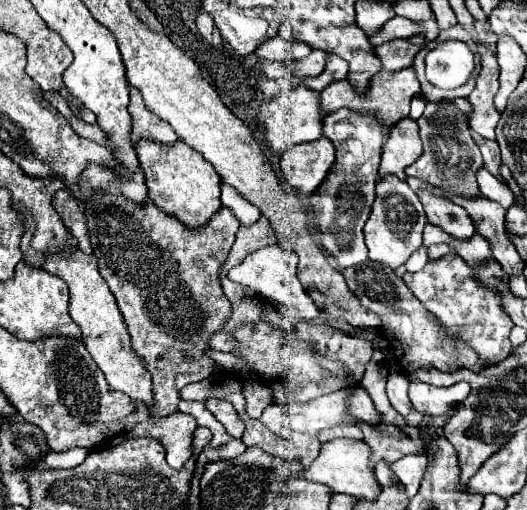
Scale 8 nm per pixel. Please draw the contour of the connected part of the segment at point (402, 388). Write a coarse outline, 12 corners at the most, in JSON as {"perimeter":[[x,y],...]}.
{"perimeter":[[390,370],[386,392],[392,408],[411,425],[428,420],[414,410],[408,398],[408,378]]}

